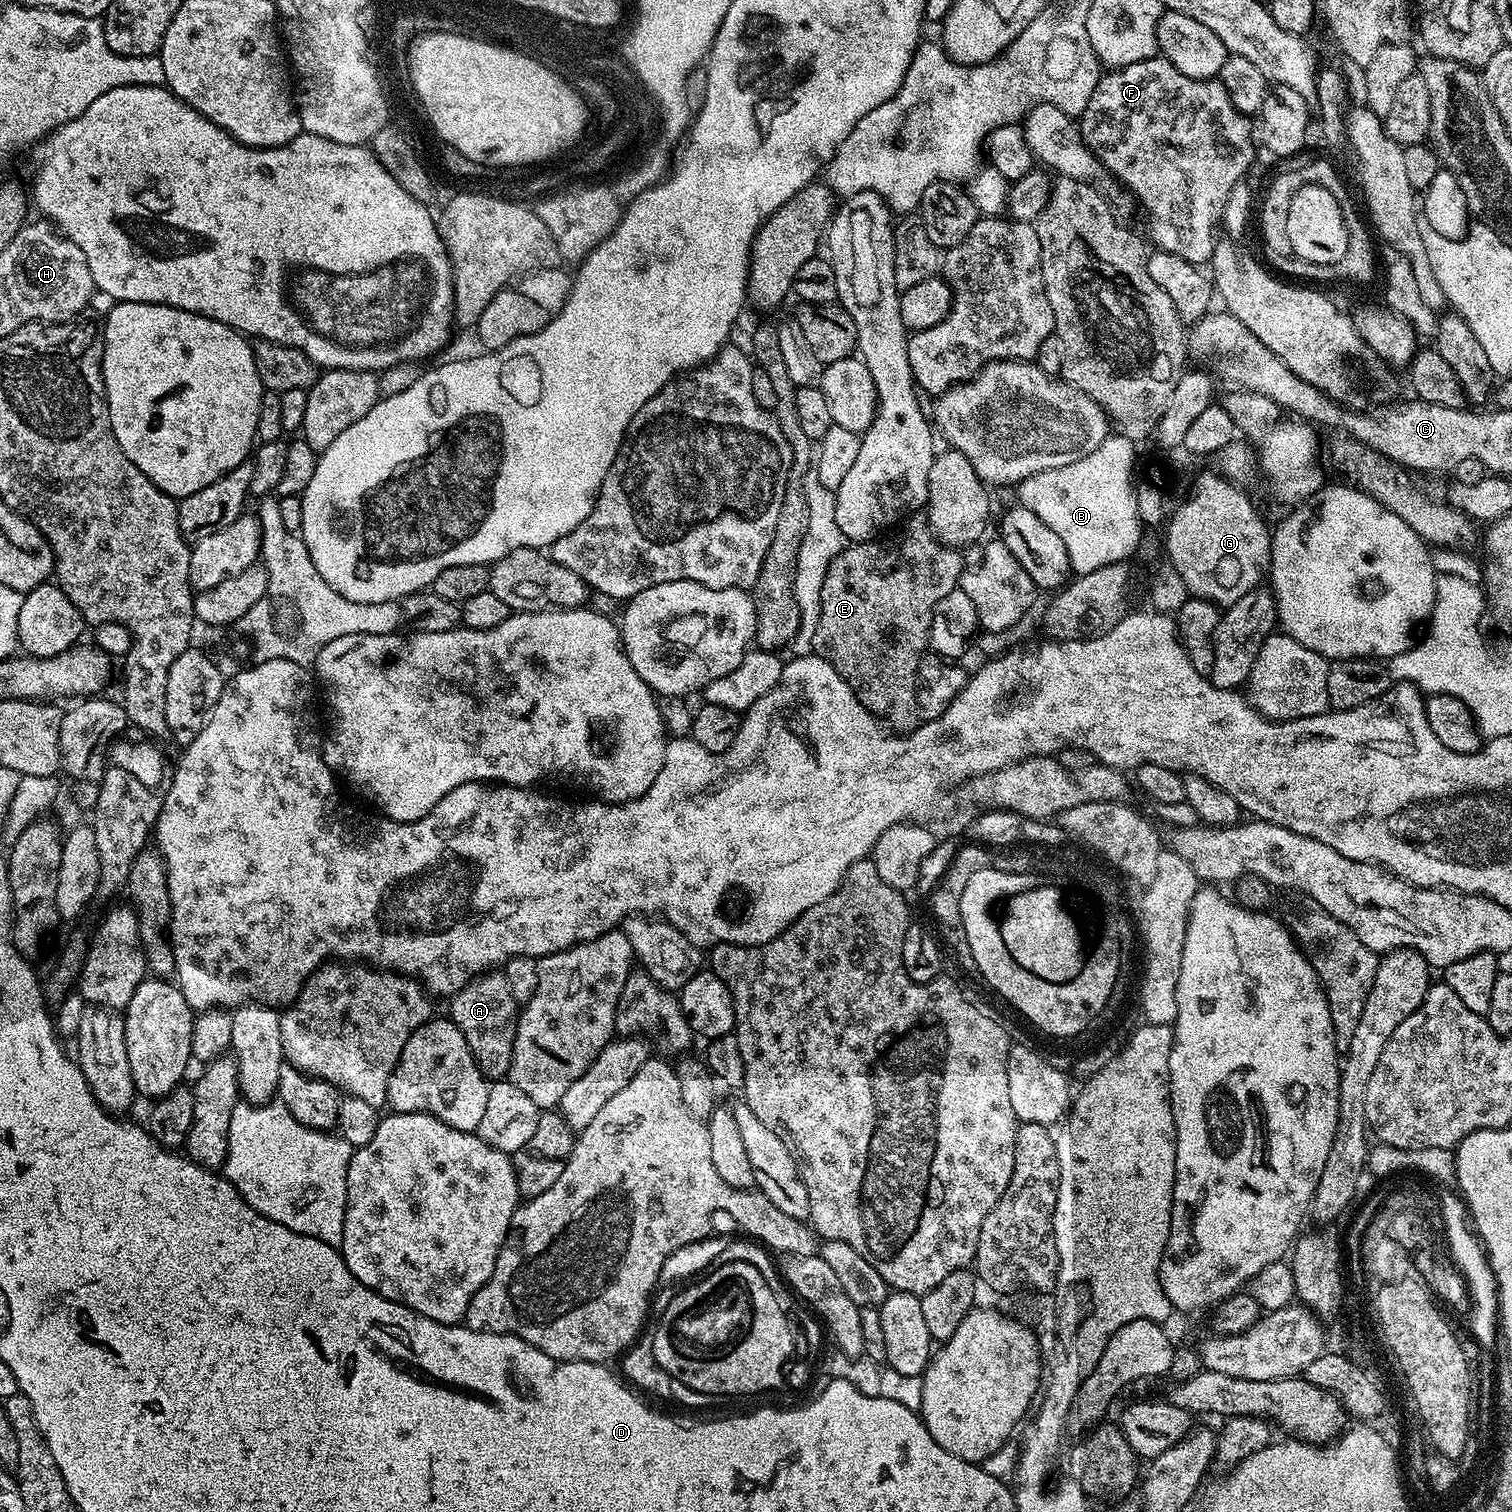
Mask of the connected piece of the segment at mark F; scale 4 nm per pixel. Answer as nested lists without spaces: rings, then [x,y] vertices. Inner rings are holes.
[[[1157,54],[1151,56],[1149,60],[1134,62],[1125,68],[1114,68],[1105,71],[1100,77],[1098,86],[1094,86],[1094,94],[1090,94],[1090,102],[1086,102],[1086,110],[1078,118],[1080,133],[1084,139],[1084,144],[1091,152],[1103,162],[1105,168],[1113,177],[1121,176],[1126,183],[1132,187],[1132,192],[1144,203],[1144,208],[1148,211],[1148,216],[1152,221],[1148,224],[1147,239],[1156,243],[1155,247],[1162,252],[1178,254],[1178,258],[1186,258],[1186,262],[1197,266],[1204,266],[1212,259],[1212,251],[1216,249],[1218,239],[1218,217],[1223,213],[1224,203],[1234,190],[1234,186],[1245,179],[1248,167],[1252,164],[1252,159],[1258,152],[1258,144],[1254,139],[1254,124],[1247,115],[1239,112],[1231,101],[1231,95],[1227,92],[1226,86],[1219,78],[1210,80],[1199,80],[1198,78],[1186,78],[1182,70],[1178,70],[1172,63],[1165,60],[1163,56]]]

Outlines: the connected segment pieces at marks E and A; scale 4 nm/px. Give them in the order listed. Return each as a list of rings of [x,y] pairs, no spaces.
[[[913,515],[896,531],[891,533],[893,536],[889,540],[880,538],[875,542],[849,543],[840,551],[838,558],[830,562],[830,570],[822,582],[818,630],[814,630],[812,651],[826,658],[826,662],[830,662],[830,666],[842,674],[866,710],[873,712],[891,731],[907,734],[922,722],[916,685],[920,660],[929,651],[932,619],[937,619],[939,600],[958,588],[966,561],[960,557],[963,555],[957,549],[949,548],[934,535],[923,515]]]
[[[493,970],[476,977],[451,997],[449,1004],[449,1019],[462,1030],[476,1064],[489,1079],[503,1079],[513,1058],[513,1042],[520,1013],[520,1005],[515,1002],[503,971]]]

